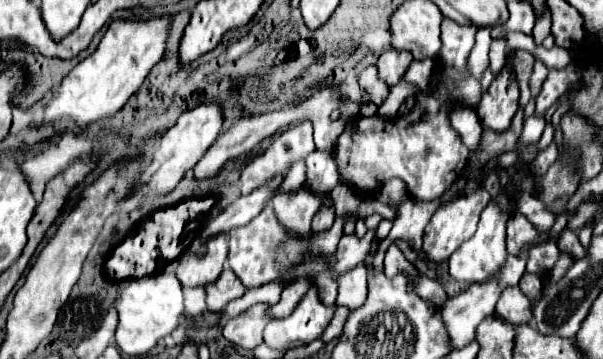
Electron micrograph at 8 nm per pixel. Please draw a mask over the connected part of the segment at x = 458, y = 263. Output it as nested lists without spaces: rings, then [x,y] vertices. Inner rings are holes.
[[[494,201],[488,203],[488,207],[482,211],[480,221],[478,221],[478,229],[476,233],[464,241],[448,259],[448,273],[460,281],[460,283],[486,283],[488,279],[496,277],[502,269],[502,265],[506,263],[506,221],[508,221],[508,213],[516,211],[516,201],[508,207],[508,211],[502,211]]]

